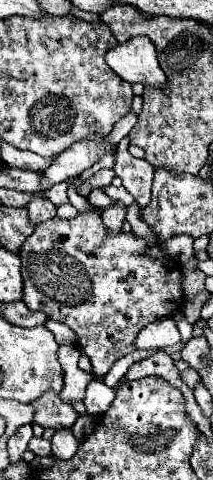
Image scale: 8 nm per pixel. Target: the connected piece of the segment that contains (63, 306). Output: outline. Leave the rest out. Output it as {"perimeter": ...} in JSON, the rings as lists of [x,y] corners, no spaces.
{"perimeter":[[[81,212],[75,220],[53,218],[37,224],[35,232],[19,252],[23,272],[23,302],[31,310],[45,312],[51,320],[67,324],[79,338],[81,354],[87,354],[95,380],[103,380],[115,360],[135,350],[135,338],[141,328],[165,316],[173,316],[183,306],[183,272],[157,242],[145,242],[135,234],[111,232],[105,228],[99,212]]]}

